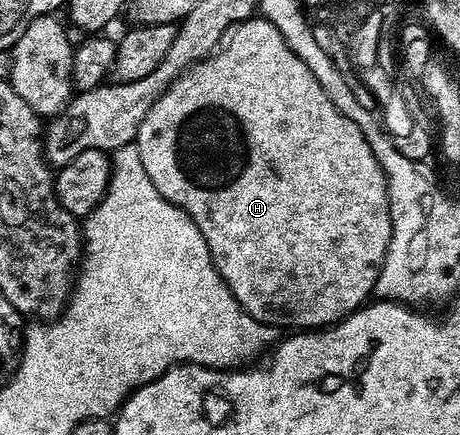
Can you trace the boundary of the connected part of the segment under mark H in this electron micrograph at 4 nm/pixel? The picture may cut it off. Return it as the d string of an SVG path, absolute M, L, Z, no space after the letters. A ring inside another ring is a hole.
M254 16L240 23L220 49L180 74L165 89L163 96L151 104L151 112L143 116L143 124L139 124L135 141L143 168L147 168L147 176L151 176L151 184L159 188L168 202L187 212L187 216L199 228L203 240L207 240L207 248L219 276L235 300L255 320L278 328L324 328L340 322L370 301L377 285L377 271L381 269L391 244L389 181L385 179L383 168L375 152L371 152L371 144L367 144L360 128L330 100L320 78L311 72L311 68L307 68L307 64L303 64L279 28L275 28L275 24L271 24L264 16Z

